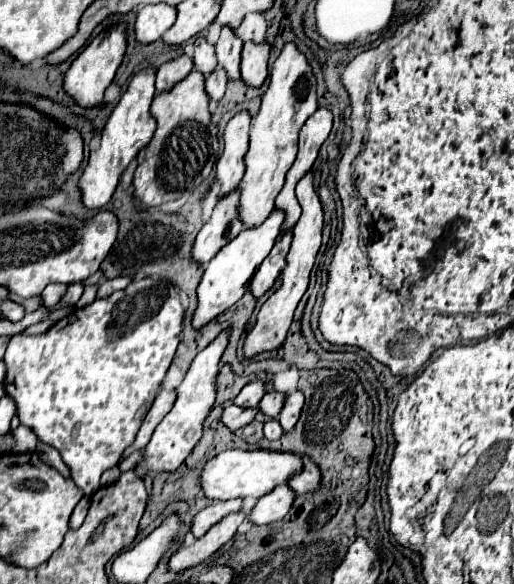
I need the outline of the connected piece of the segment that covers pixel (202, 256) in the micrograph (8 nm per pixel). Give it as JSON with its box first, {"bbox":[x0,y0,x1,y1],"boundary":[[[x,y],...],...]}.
{"bbox":[191,189,243,265],"boundary":[[[239,189],[217,201],[211,219],[203,225],[203,229],[195,237],[191,249],[191,259],[195,263],[201,265],[209,263],[211,257],[215,257],[215,253],[223,245],[227,245],[243,231],[243,223],[239,221],[239,213],[237,213],[237,203],[239,203]]]}

